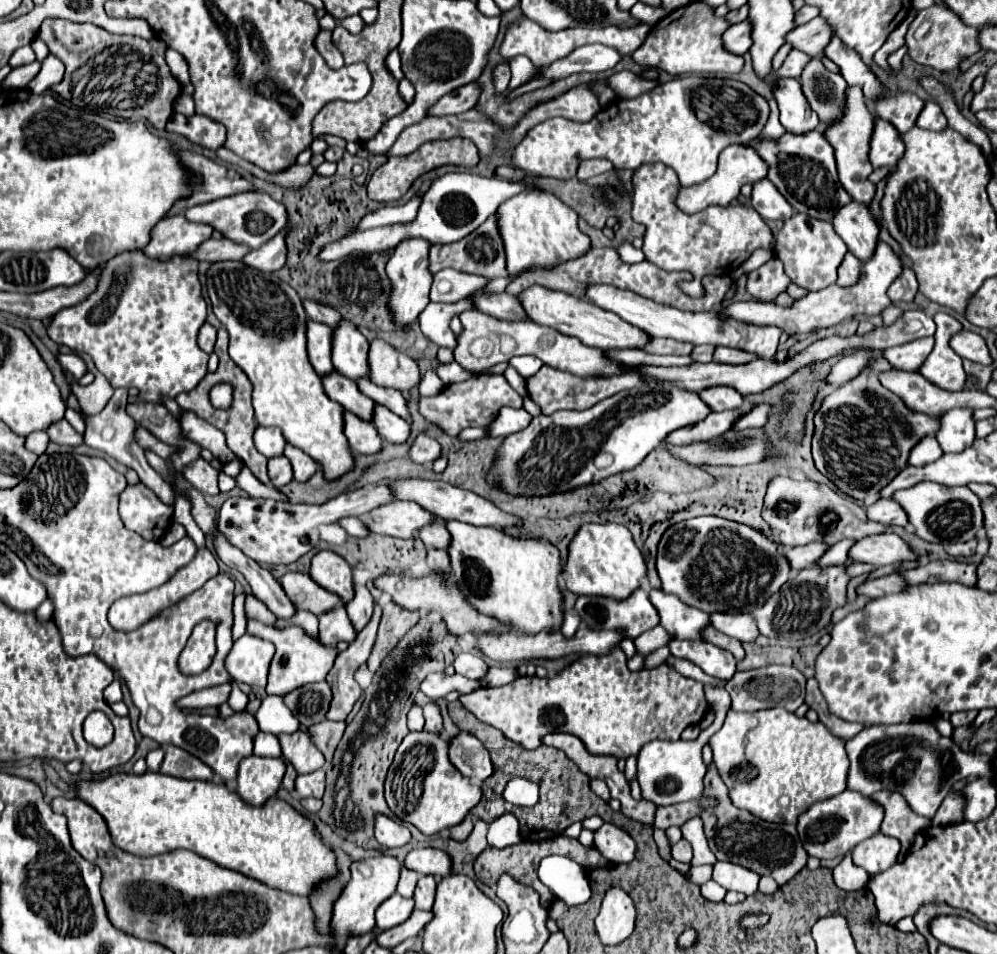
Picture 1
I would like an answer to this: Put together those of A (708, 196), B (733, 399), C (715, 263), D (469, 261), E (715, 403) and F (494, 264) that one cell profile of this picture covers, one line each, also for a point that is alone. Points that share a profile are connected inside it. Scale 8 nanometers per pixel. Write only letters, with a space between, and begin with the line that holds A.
A
B E
C
D F

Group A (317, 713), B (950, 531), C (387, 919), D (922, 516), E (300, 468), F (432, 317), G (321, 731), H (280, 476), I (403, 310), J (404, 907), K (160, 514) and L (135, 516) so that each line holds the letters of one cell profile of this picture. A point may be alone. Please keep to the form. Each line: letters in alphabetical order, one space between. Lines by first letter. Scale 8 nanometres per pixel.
A
B D
C J
E
F
G
H
I
K L

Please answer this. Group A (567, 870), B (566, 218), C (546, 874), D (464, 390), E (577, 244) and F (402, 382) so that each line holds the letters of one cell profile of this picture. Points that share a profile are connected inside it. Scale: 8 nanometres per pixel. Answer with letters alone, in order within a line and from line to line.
A C
B E
D
F

